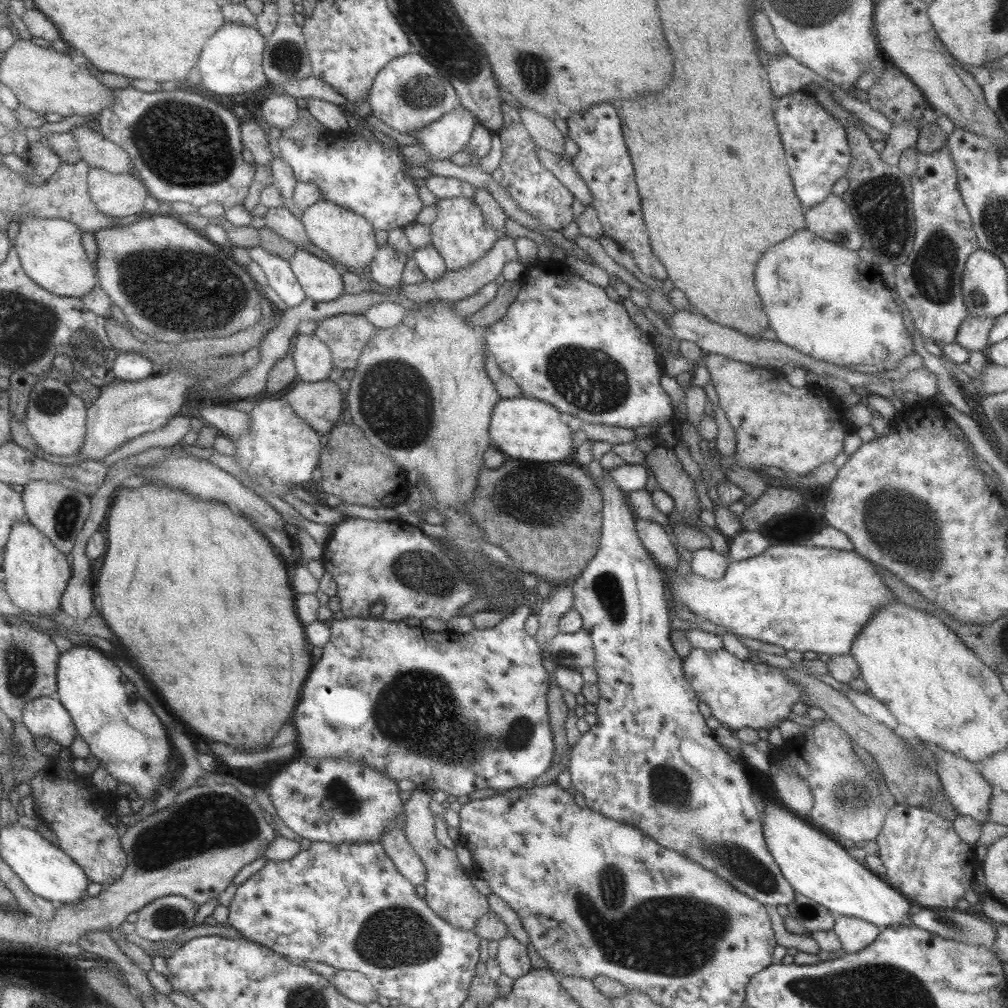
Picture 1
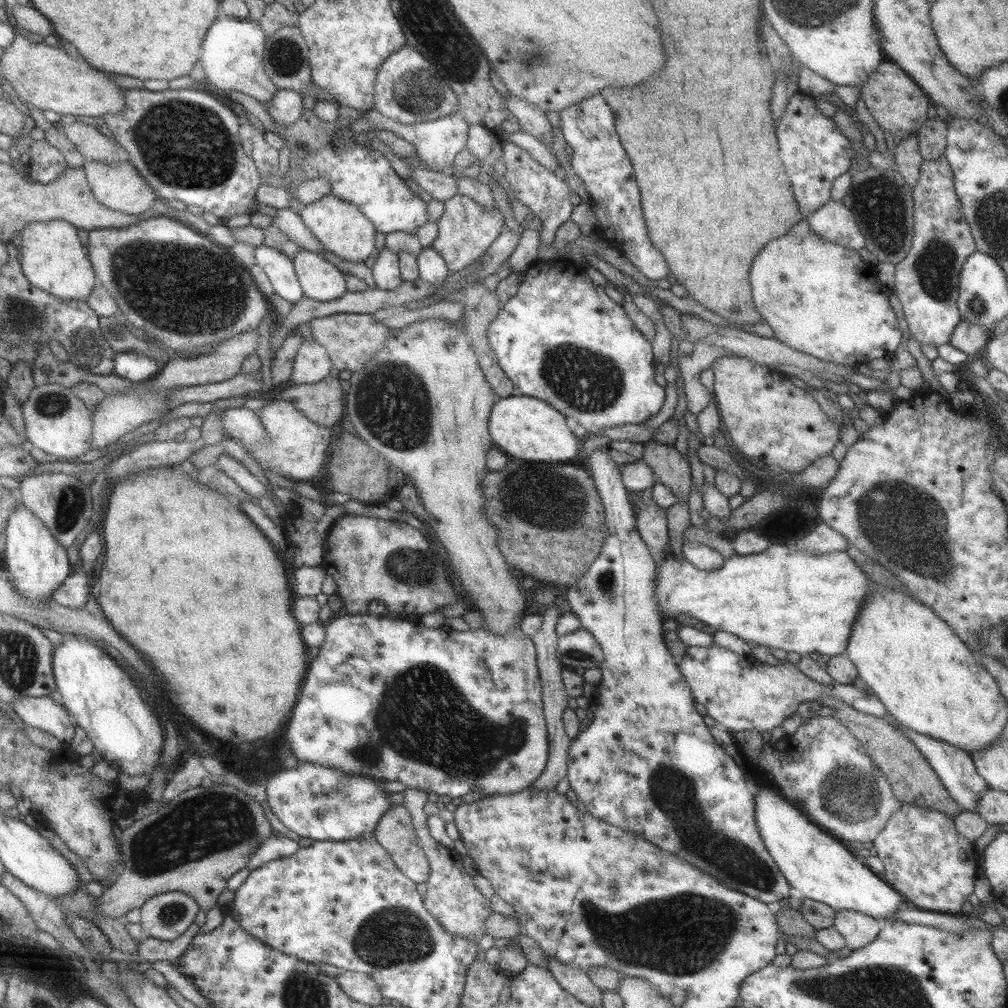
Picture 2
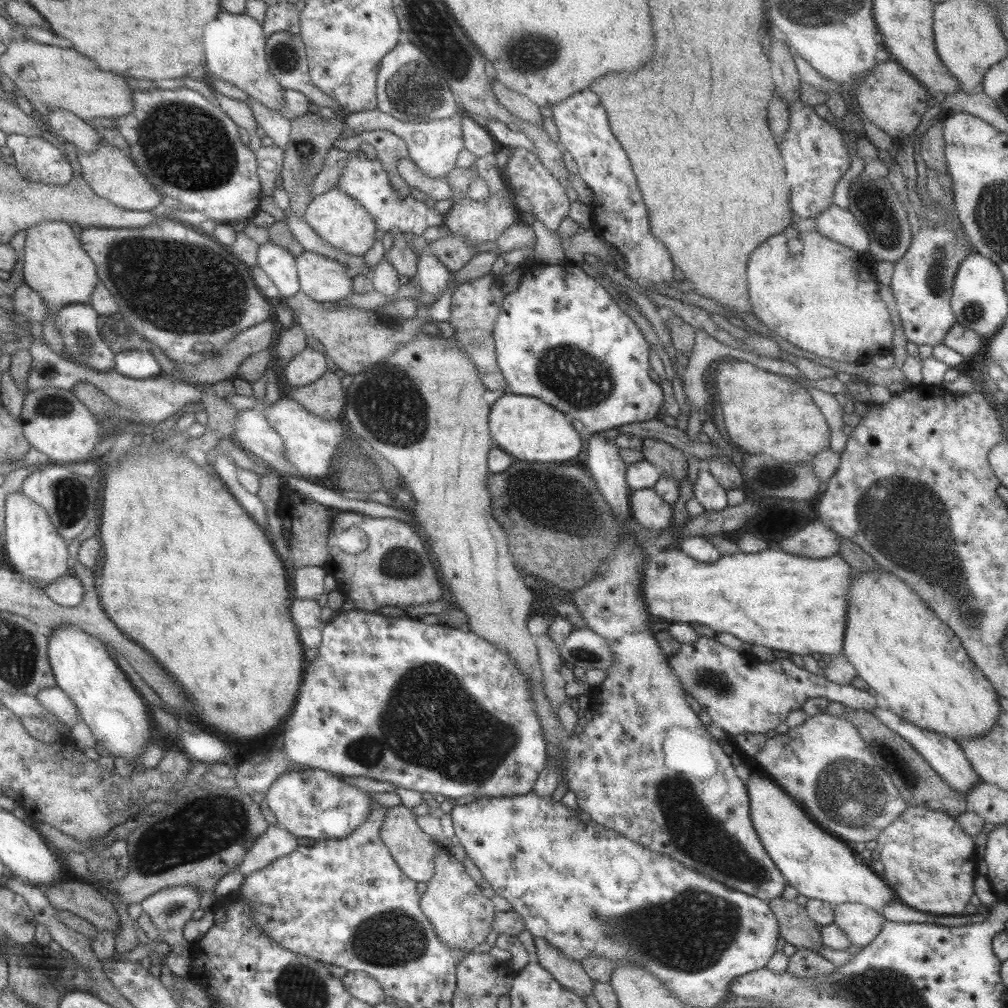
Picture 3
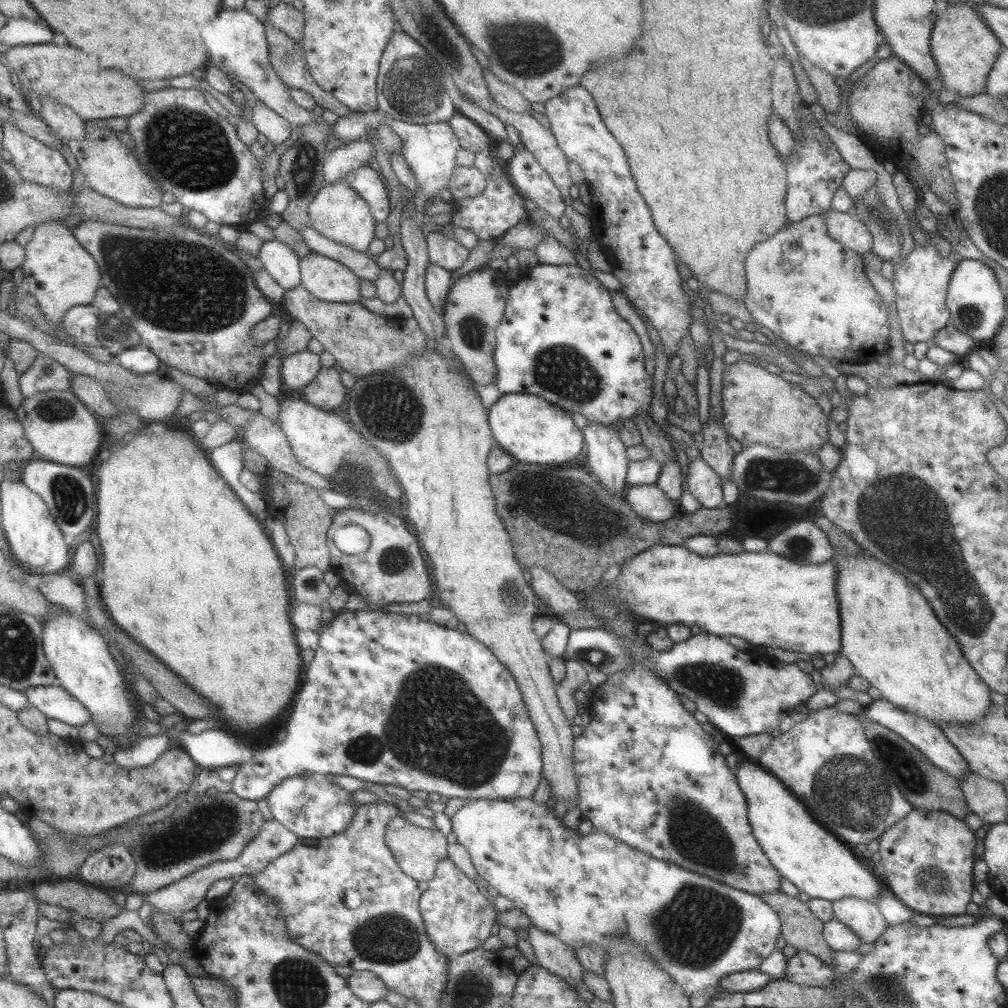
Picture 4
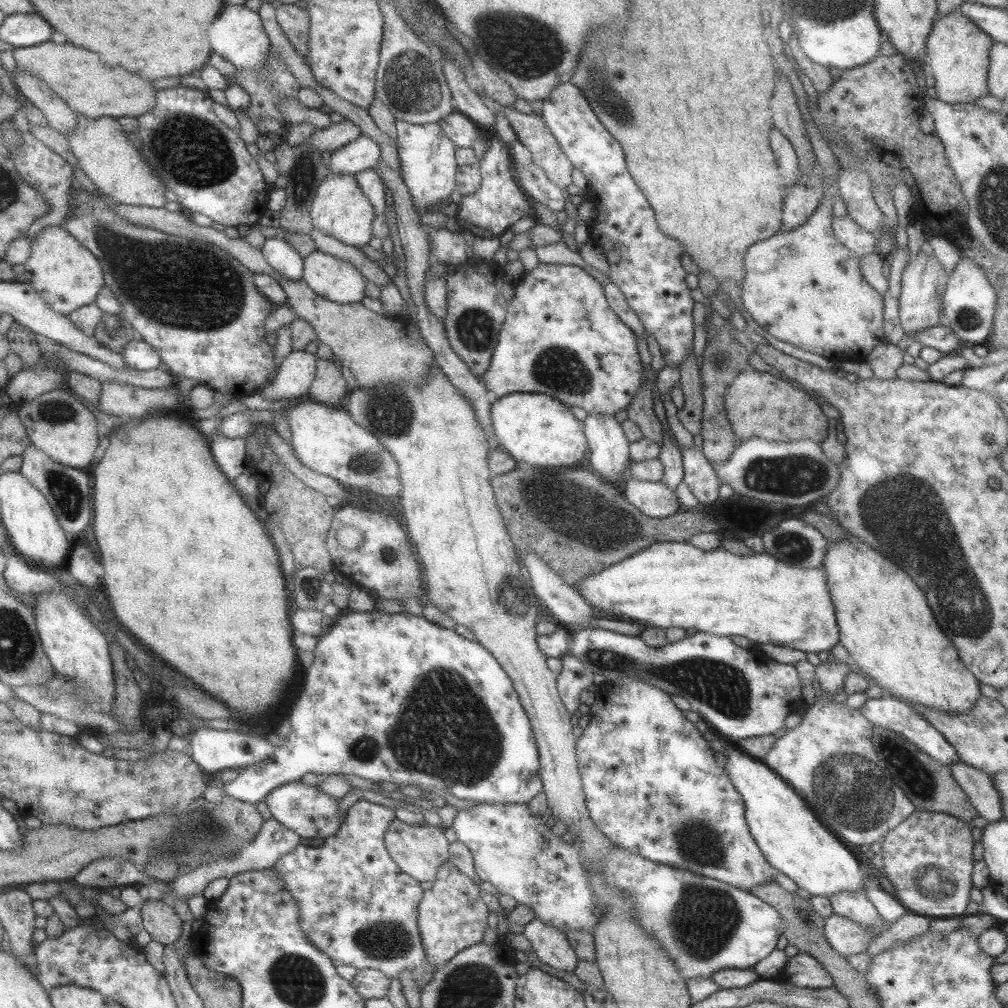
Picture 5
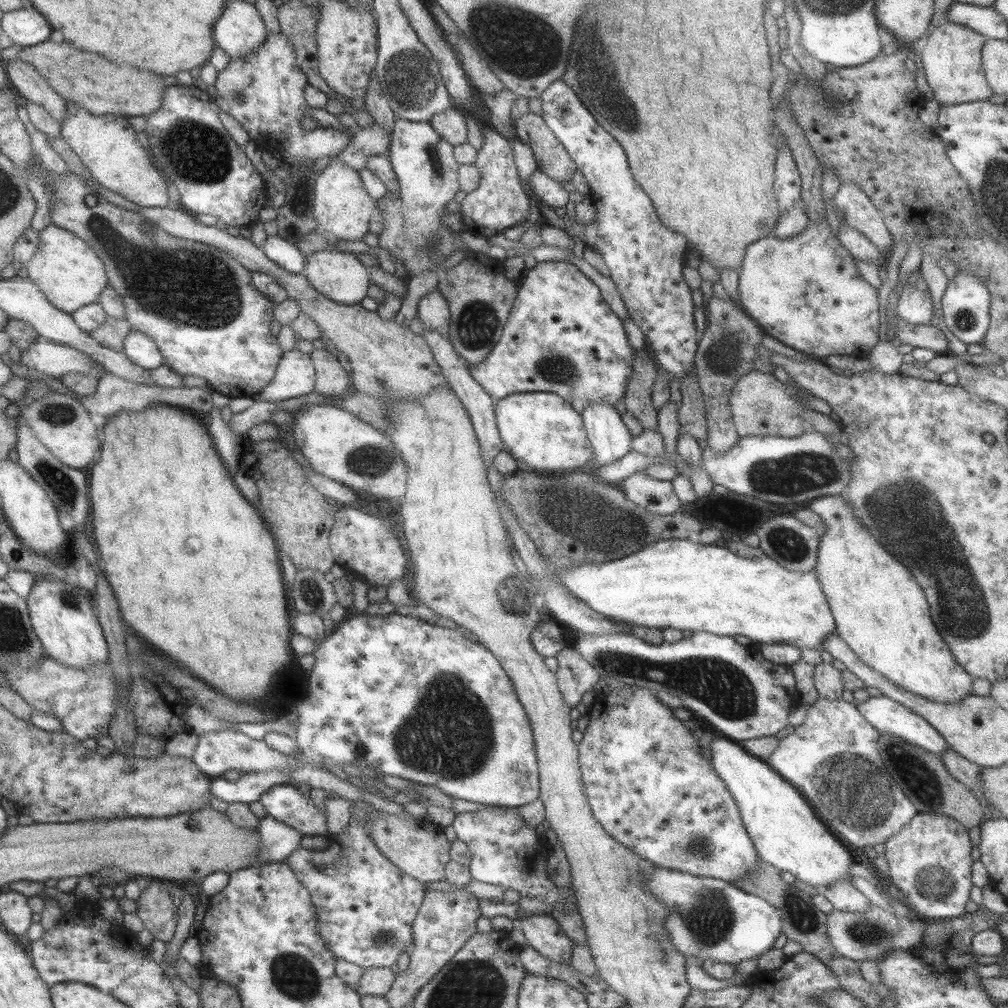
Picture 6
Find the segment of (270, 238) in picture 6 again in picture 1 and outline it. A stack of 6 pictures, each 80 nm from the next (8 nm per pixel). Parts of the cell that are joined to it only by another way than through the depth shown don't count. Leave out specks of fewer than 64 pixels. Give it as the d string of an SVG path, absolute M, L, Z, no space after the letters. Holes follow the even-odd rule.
M261 245L246 249L251 261L257 263L263 271L267 285L273 289L275 294L279 296L279 300L283 301L288 308L297 306L305 300L305 294L294 278L287 260L265 252Z

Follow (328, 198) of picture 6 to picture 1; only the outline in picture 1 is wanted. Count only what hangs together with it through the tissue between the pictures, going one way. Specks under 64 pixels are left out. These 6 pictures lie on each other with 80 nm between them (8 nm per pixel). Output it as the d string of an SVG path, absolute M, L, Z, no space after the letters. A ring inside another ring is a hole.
M320 198L302 210L300 221L310 242L325 252L332 261L339 262L342 267L363 269L372 262L377 253L378 246L371 224L344 206Z

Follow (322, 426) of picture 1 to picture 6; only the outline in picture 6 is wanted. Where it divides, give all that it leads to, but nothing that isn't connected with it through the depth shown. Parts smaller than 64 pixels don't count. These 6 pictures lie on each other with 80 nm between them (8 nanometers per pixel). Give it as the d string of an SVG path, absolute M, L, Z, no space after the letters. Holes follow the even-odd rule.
M324 348L310 352L314 366L314 392L339 399L350 385L349 374L341 367L336 357Z

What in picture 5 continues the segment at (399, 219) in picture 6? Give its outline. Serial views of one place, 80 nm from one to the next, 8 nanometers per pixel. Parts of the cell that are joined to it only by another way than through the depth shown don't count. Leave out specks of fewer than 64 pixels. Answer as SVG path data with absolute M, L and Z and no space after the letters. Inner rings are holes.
M395 119L394 125L396 126L394 143L400 177L410 192L412 205L420 221L420 216L440 209L443 203L448 201L449 194L455 190L455 173L458 167L454 157L456 146L443 136L436 122L417 125Z

